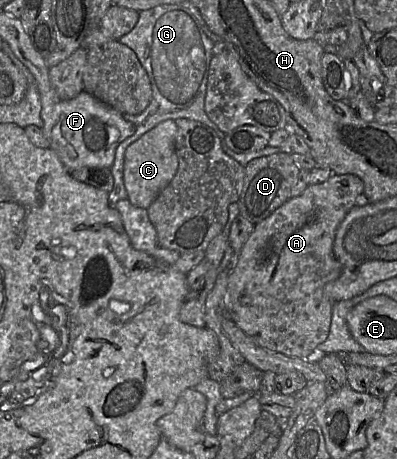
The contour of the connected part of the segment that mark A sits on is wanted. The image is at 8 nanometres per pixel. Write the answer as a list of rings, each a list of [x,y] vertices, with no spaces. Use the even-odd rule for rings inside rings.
[[[332,174],[322,183],[308,185],[300,195],[290,197],[271,215],[254,225],[228,274],[224,310],[258,346],[289,357],[313,361],[316,347],[329,334],[334,303],[326,296],[324,287],[341,273],[341,265],[333,251],[335,234],[363,191],[364,183],[358,176]]]

